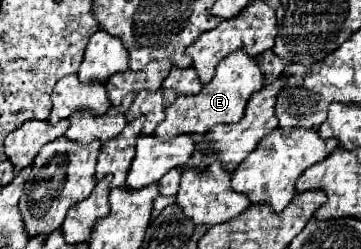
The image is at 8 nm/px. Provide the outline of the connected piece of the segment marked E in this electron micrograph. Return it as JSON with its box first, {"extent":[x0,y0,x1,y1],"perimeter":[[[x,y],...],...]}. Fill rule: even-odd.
{"extent":[155,49,263,139],"perimeter":[[[237,49],[229,53],[217,65],[215,77],[197,95],[179,95],[169,107],[165,107],[165,119],[157,125],[155,135],[169,139],[179,133],[207,133],[217,123],[237,123],[243,117],[247,99],[263,87],[263,73],[257,57]]]}

